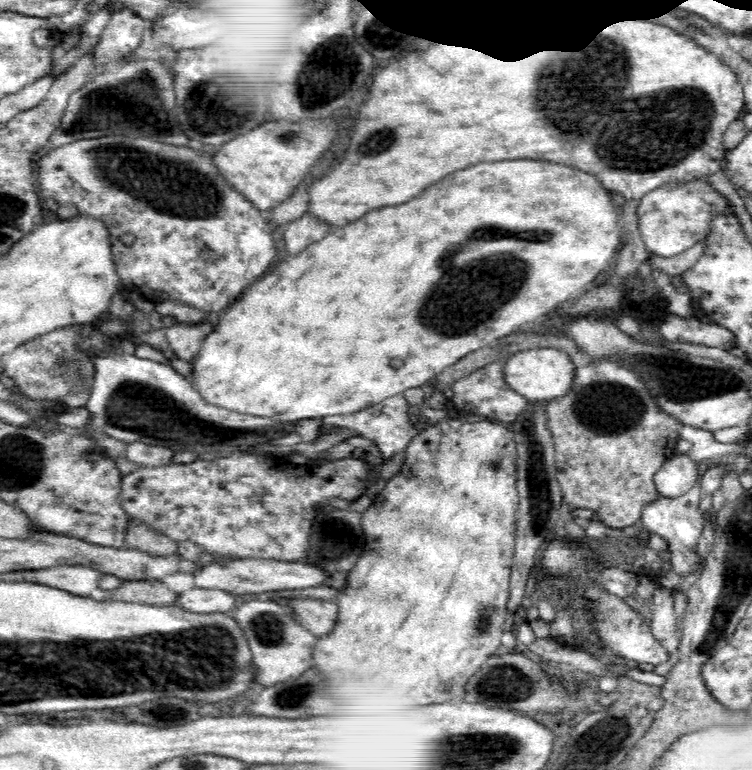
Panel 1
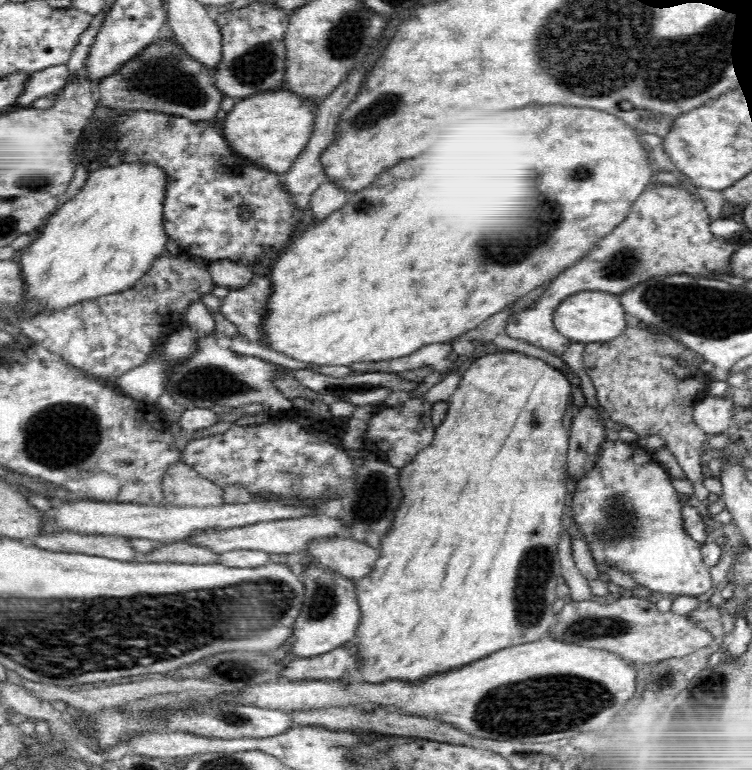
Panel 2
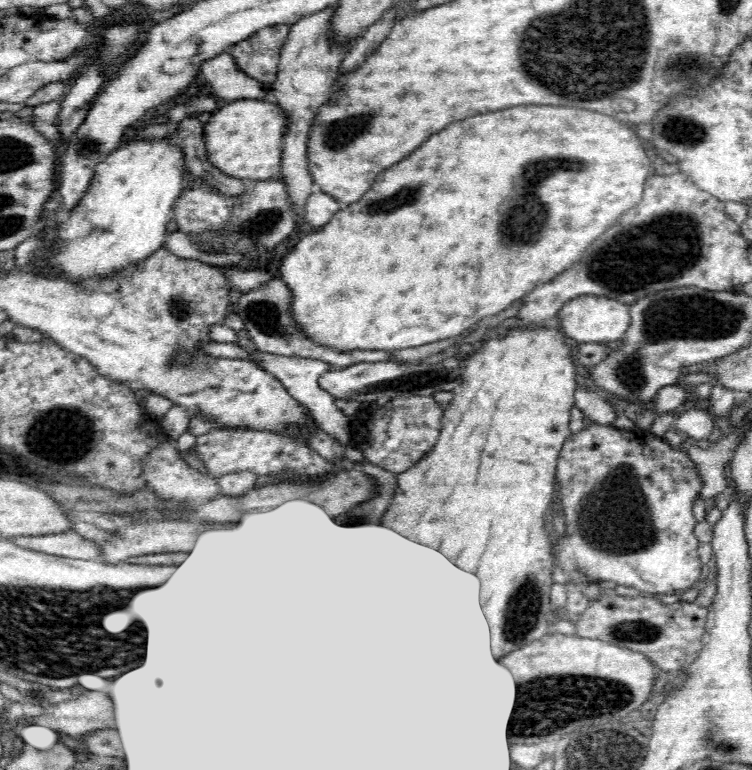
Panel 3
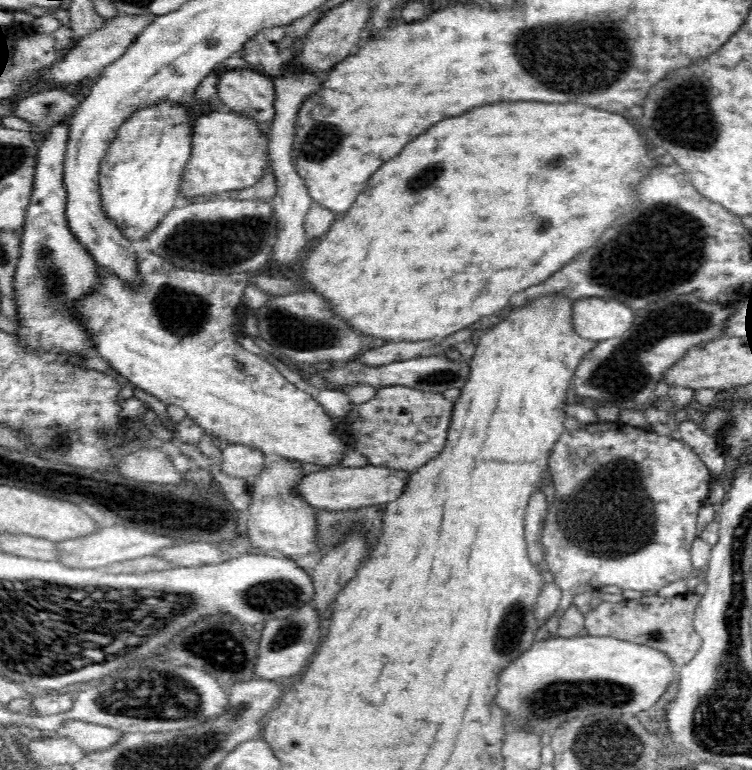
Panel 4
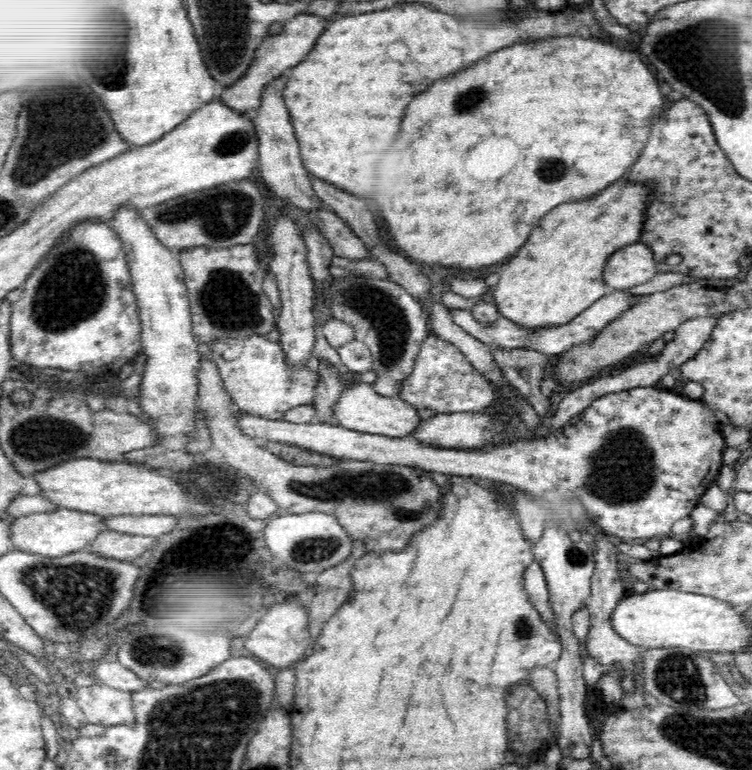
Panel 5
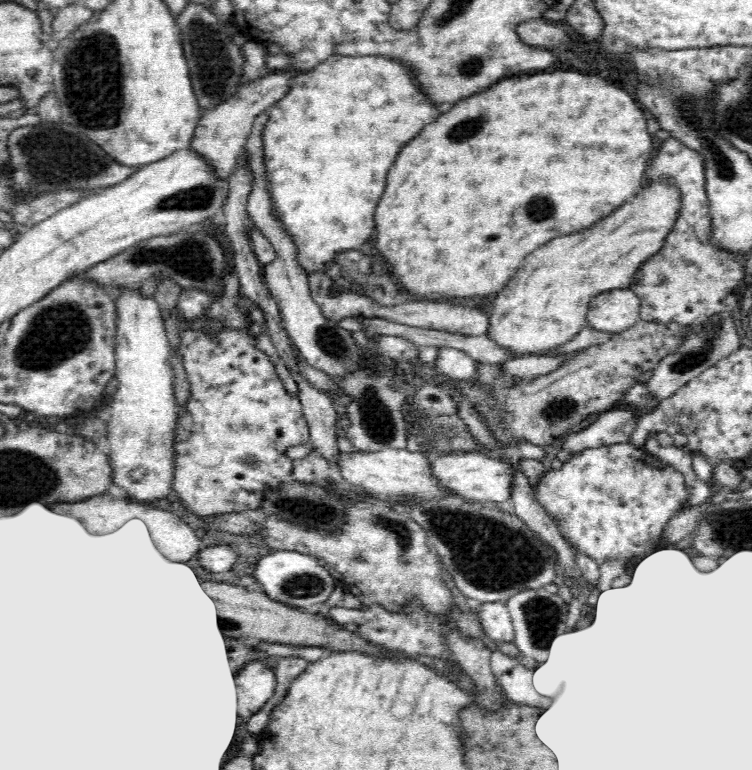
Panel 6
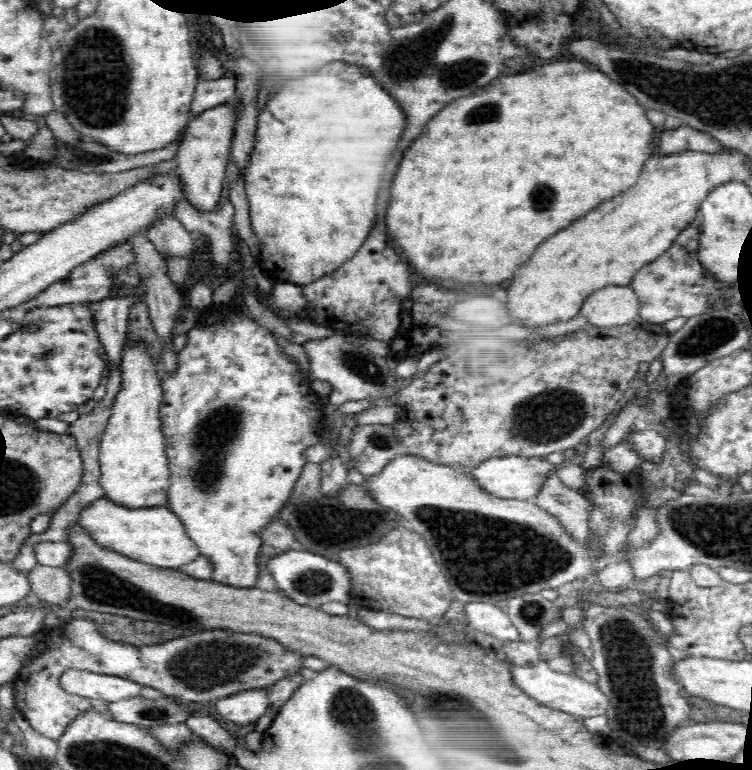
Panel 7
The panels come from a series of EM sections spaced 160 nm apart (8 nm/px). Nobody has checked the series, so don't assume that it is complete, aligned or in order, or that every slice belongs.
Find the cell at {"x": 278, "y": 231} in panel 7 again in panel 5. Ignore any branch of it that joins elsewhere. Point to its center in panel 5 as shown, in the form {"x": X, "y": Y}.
{"x": 346, "y": 100}

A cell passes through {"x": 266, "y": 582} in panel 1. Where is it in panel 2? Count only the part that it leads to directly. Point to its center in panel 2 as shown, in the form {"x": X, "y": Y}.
{"x": 293, "y": 535}

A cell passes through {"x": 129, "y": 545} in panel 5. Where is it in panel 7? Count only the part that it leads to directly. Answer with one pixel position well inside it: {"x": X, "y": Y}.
{"x": 52, "y": 584}

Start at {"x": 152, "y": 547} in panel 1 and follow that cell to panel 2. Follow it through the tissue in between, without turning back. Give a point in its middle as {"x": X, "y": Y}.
{"x": 183, "y": 487}

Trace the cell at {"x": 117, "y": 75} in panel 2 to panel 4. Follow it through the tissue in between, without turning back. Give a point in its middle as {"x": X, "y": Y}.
{"x": 266, "y": 188}

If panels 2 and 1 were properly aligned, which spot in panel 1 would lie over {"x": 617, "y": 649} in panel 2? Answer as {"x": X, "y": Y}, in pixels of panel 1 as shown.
{"x": 553, "y": 710}

